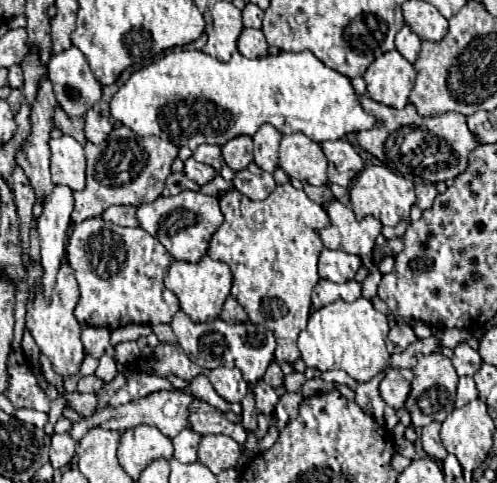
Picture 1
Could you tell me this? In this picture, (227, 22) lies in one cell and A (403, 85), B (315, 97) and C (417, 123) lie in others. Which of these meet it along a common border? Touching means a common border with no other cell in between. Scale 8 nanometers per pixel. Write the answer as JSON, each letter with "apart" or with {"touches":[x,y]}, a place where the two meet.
{"A":"apart","B":{"touches":[217,58]},"C":"apart"}

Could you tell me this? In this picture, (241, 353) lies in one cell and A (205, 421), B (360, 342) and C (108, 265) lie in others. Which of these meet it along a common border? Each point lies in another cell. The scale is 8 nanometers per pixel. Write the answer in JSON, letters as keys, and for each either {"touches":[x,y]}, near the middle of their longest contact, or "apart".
{"A":"apart","B":"apart","C":{"touches":[172,316]}}

